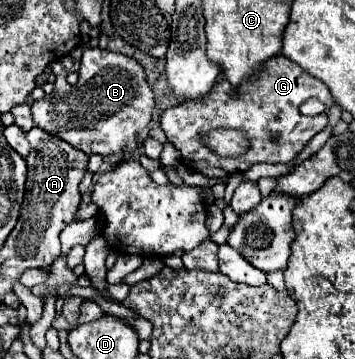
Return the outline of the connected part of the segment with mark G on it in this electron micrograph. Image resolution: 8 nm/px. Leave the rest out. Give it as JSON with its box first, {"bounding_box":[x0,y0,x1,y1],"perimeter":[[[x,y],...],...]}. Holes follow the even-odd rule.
{"bounding_box":[161,54,335,178],"perimeter":[[[279,54],[267,62],[267,70],[263,70],[263,74],[253,82],[233,86],[225,78],[219,78],[213,86],[213,94],[209,94],[205,102],[197,102],[197,106],[193,106],[193,102],[189,102],[189,106],[179,104],[165,110],[161,114],[161,128],[165,130],[167,140],[181,152],[185,166],[205,174],[207,178],[229,176],[233,172],[245,172],[257,162],[291,162],[293,156],[327,126],[325,112],[317,116],[305,116],[299,112],[299,106],[307,98],[317,98],[325,106],[335,104],[329,88],[319,78]],[[219,128],[241,130],[249,140],[249,150],[237,158],[223,158],[209,150],[201,138],[205,132]]]}

